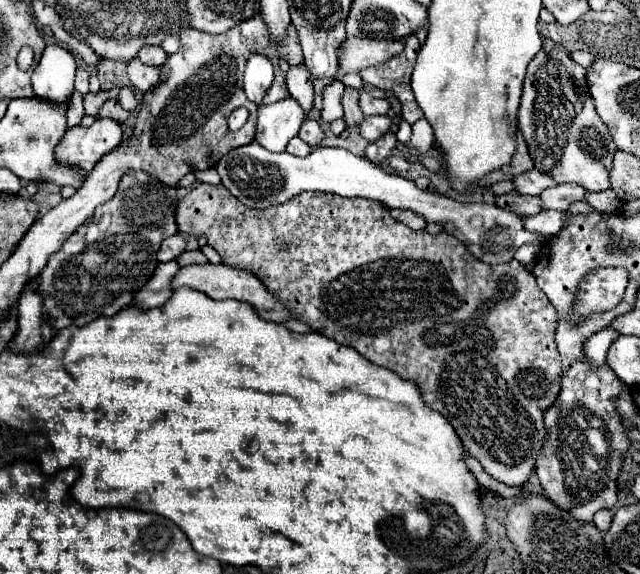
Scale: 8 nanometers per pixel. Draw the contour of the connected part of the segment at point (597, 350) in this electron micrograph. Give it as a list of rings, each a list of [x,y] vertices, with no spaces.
[[[604,329],[604,331],[600,331],[600,333],[594,333],[594,335],[586,341],[586,345],[584,345],[584,353],[586,353],[588,361],[594,363],[594,365],[606,363],[606,351],[608,351],[608,347],[616,341],[618,335],[620,335],[620,333],[618,333],[616,329]]]

